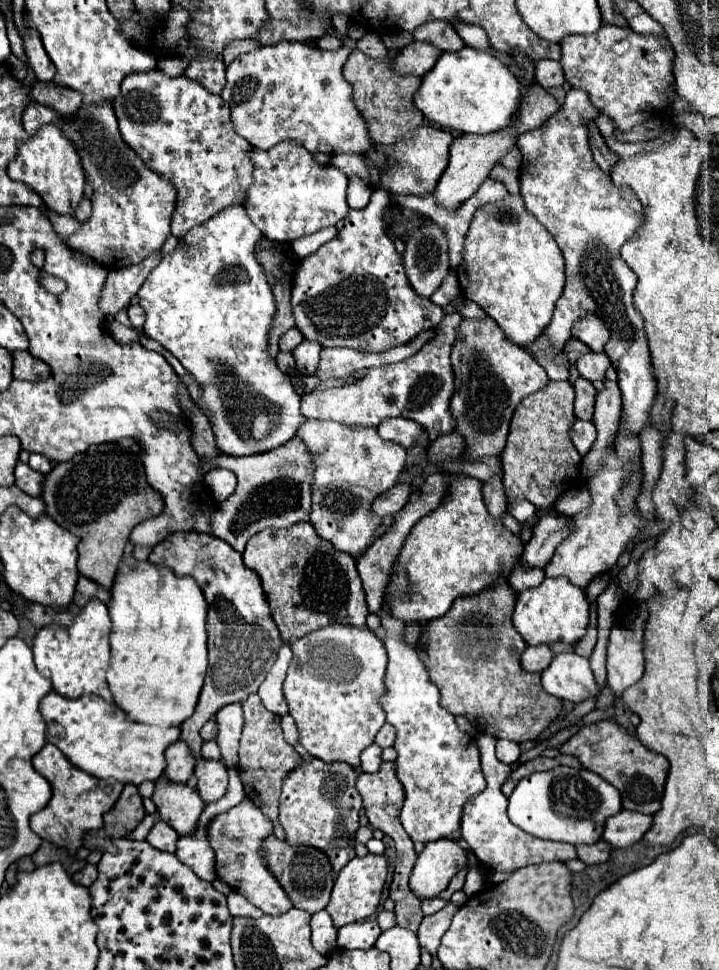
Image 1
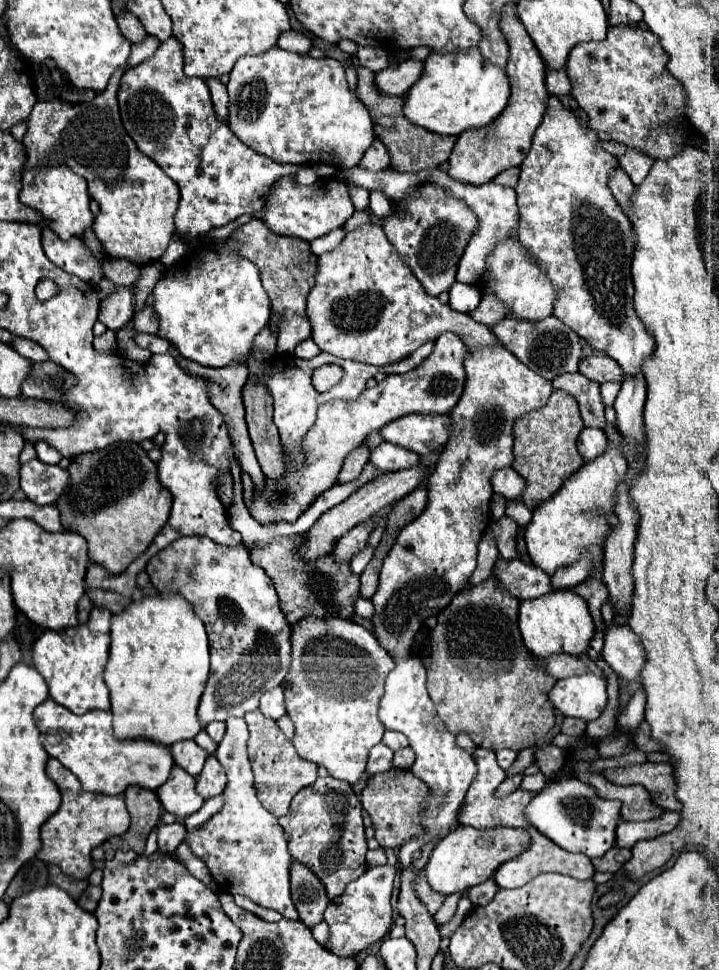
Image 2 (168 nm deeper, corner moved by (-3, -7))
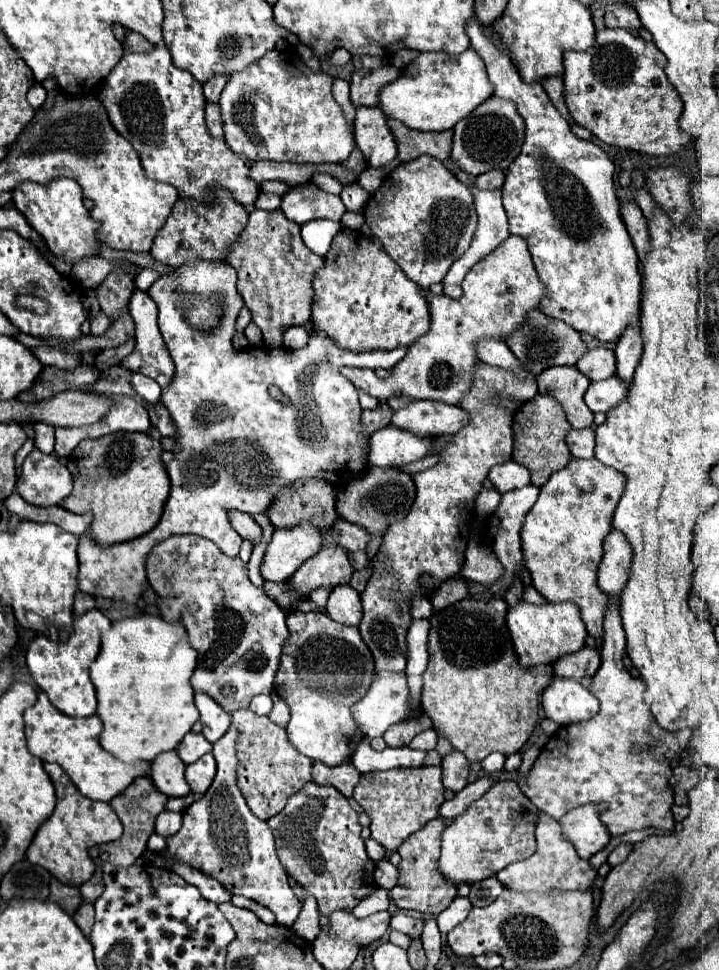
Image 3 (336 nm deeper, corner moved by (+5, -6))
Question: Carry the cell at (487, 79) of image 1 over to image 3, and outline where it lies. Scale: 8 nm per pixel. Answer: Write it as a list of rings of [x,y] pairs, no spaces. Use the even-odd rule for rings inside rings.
[[[467,49],[459,55],[421,53],[415,61],[405,65],[395,81],[381,87],[379,107],[387,117],[401,121],[417,131],[447,131],[457,121],[467,117],[477,105],[489,99],[493,85],[487,79],[483,59]]]

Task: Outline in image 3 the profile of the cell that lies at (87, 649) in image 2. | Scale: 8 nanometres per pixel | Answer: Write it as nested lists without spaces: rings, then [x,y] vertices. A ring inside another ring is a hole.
[[[91,609],[85,615],[81,615],[81,617],[75,619],[75,631],[71,633],[69,641],[65,641],[65,643],[57,641],[55,629],[51,629],[51,635],[39,635],[39,637],[35,637],[29,643],[29,649],[27,649],[27,667],[29,667],[29,673],[35,679],[38,689],[37,699],[39,699],[39,693],[47,693],[47,699],[51,701],[51,705],[57,707],[59,711],[67,713],[69,717],[89,717],[89,715],[93,715],[95,709],[97,709],[97,697],[95,697],[93,683],[89,679],[89,665],[95,661],[95,657],[99,653],[101,633],[107,631],[109,627],[111,627],[111,621],[99,609]]]

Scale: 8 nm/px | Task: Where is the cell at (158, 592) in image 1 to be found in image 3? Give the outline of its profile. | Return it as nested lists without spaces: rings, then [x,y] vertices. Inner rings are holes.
[[[139,615],[115,621],[101,637],[101,651],[91,665],[91,681],[97,691],[97,715],[103,721],[101,747],[119,761],[153,761],[163,751],[173,751],[199,719],[189,677],[197,665],[197,653],[189,645],[187,631],[179,623],[167,623],[157,615]]]

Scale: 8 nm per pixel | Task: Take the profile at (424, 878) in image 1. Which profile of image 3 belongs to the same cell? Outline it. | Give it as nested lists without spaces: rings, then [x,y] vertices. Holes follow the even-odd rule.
[[[497,781],[467,809],[467,813],[453,819],[443,831],[439,859],[441,873],[453,883],[475,883],[499,873],[509,863],[531,857],[537,849],[537,819],[537,807],[519,791],[515,781]]]

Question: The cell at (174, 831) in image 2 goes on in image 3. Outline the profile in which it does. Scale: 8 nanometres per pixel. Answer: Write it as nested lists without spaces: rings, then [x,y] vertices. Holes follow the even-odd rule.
[[[163,811],[159,817],[157,817],[157,825],[155,825],[155,831],[163,837],[171,837],[175,835],[179,829],[181,829],[181,823],[183,823],[183,813],[175,813],[175,811]]]

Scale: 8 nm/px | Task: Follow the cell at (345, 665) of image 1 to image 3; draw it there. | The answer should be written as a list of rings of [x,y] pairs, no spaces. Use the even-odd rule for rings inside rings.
[[[291,611],[287,629],[289,639],[275,675],[275,691],[291,707],[291,721],[287,725],[289,741],[309,759],[335,767],[351,757],[363,739],[349,709],[371,687],[375,677],[373,657],[357,627],[345,627],[327,613]]]

